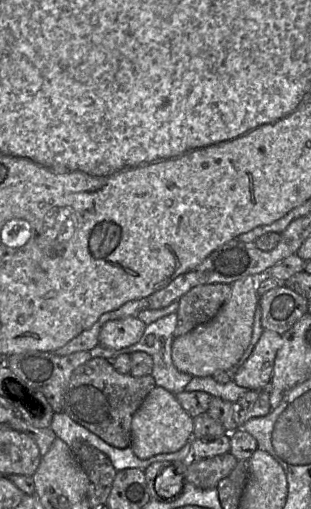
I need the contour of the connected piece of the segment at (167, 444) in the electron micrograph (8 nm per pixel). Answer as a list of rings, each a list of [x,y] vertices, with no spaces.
[[[155,386],[136,411],[131,425],[131,448],[139,459],[173,453],[181,449],[193,437],[194,418],[179,404],[175,394]]]

